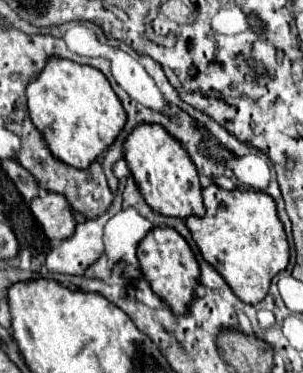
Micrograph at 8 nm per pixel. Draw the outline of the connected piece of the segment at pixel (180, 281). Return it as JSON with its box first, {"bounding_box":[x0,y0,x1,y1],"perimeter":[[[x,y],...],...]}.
{"bounding_box":[136,226,200,314],"perimeter":[[[158,226],[152,228],[138,244],[136,250],[140,270],[144,274],[144,280],[152,286],[152,290],[170,306],[174,314],[184,314],[186,304],[194,298],[194,288],[198,284],[200,268],[196,262],[194,252],[190,250],[188,242],[170,226]]]}

